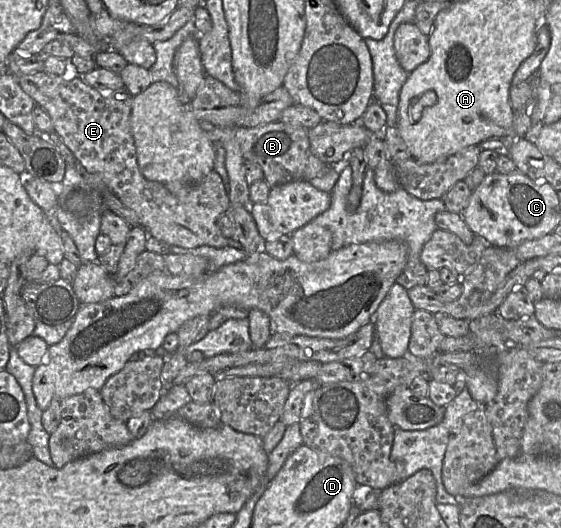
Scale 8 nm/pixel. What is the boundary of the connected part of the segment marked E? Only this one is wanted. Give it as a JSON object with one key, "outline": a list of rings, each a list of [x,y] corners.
{"outline":[[[44,71],[16,77],[35,104],[39,104],[49,113],[54,131],[77,161],[87,172],[98,175],[108,189],[127,208],[135,212],[140,227],[148,236],[155,237],[169,246],[224,248],[232,245],[241,248],[238,242],[225,238],[217,225],[218,218],[227,212],[230,200],[222,178],[214,170],[192,184],[184,197],[174,195],[160,182],[149,181],[143,177],[130,132],[133,96],[126,87],[102,92],[84,83],[80,77],[65,79]]]}

